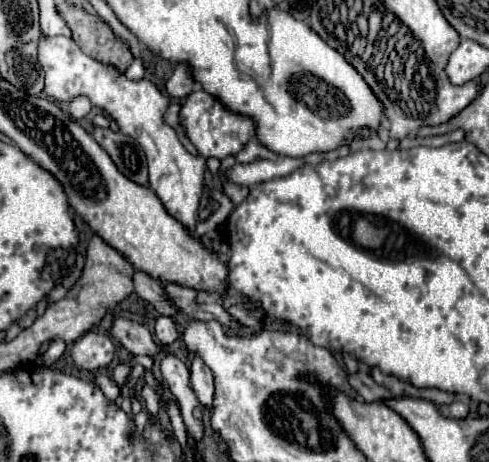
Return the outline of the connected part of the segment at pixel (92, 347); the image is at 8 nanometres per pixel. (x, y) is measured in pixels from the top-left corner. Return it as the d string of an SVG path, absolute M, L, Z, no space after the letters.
M89 331L73 343L71 357L79 369L97 371L97 369L103 369L111 363L113 351L115 351L113 341L107 335Z

